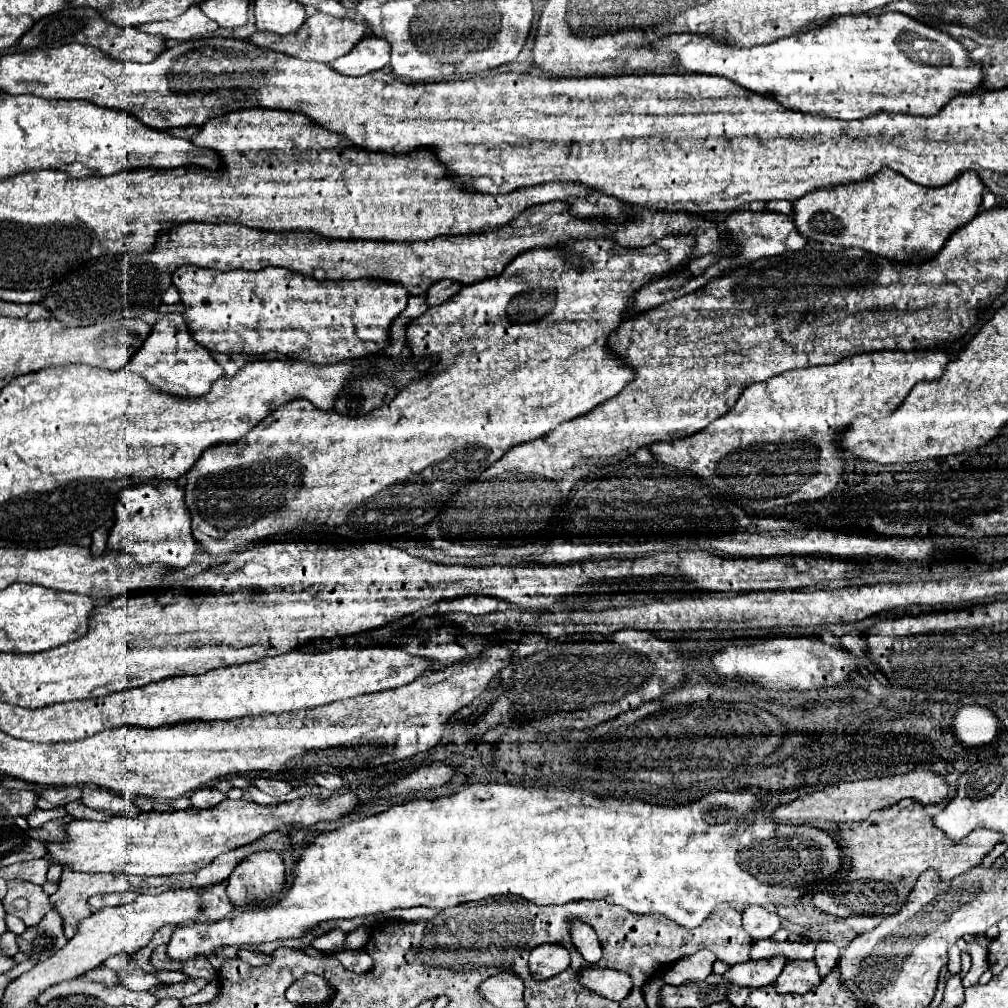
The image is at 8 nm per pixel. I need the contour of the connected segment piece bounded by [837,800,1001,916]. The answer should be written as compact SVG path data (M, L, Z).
M905 800L893 808L877 810L863 822L841 824L837 840L845 848L845 856L851 860L851 872L845 878L845 906L855 914L889 916L903 906L915 880L927 868L935 868L943 880L951 880L981 864L981 860L1001 842L1001 834L977 828L967 838L951 842L933 826L933 818L925 814L921 804Z

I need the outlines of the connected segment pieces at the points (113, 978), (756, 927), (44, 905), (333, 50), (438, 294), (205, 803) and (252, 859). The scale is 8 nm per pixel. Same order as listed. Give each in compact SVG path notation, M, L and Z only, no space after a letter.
M103 966L103 968L99 968L99 970L89 970L89 972L83 974L83 976L89 978L89 980L93 980L93 982L99 982L99 984L103 984L103 986L109 986L109 988L121 984L119 974L113 972L113 970L109 970L107 966Z
M747 906L741 914L743 914L743 928L751 934L753 940L771 938L781 926L781 918L775 912L767 912L761 906Z
M23 880L7 882L7 896L3 898L3 908L25 922L25 926L37 926L41 918L51 910L49 896L41 886Z
M311 14L303 26L295 32L297 36L297 42L277 42L275 40L267 40L267 38L257 38L257 34L265 34L265 32L255 32L251 36L251 42L257 44L257 46L265 46L265 48L271 48L271 50L277 50L277 52L285 52L285 54L291 54L295 58L301 58L301 60L313 60L313 62L323 62L323 64L331 64L333 60L337 60L339 56L347 54L365 34L367 34L367 26L365 24L357 24L349 18L333 18L333 16L327 16L327 14Z
M441 280L435 282L427 291L427 304L429 307L439 306L447 301L454 293L452 282L449 280Z
M201 788L201 790L195 790L191 794L191 804L195 808L201 808L201 810L213 808L213 806L217 806L223 800L227 800L227 794L219 792L217 788Z
M257 852L257 854L251 854L247 860L243 860L235 870L233 874L229 876L229 886L227 886L227 894L229 894L229 900L237 906L237 908L251 908L251 906L269 906L273 900L277 898L269 898L277 892L281 892L285 888L285 866L283 866L283 860L279 856L279 852Z

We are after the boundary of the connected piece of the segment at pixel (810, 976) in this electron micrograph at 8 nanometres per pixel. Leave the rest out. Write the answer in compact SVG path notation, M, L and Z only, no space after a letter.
M793 960L787 962L779 978L775 980L775 988L779 994L805 994L807 990L813 990L819 986L821 976L817 974L817 966L813 960Z

